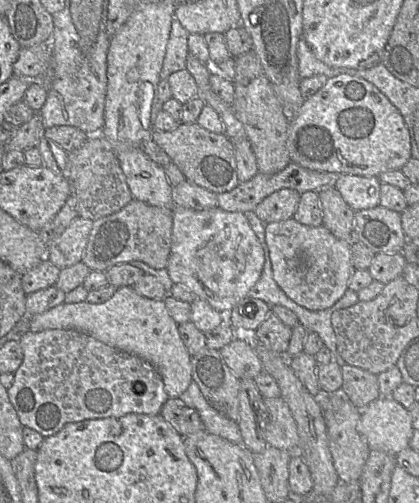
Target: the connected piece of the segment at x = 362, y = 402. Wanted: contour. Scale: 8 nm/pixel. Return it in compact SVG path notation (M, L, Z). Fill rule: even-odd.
M342 364L342 380L342 394L361 410L381 396L378 375L367 370Z

